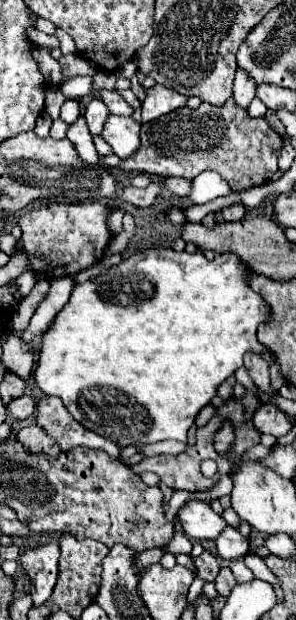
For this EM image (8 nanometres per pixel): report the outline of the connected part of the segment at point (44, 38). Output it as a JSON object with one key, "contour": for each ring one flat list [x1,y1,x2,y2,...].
{"contour":[[35,27,27,29,27,37,29,37,29,41,31,41,33,45,37,45,37,47,59,47,57,39,53,39,53,37,49,37,49,35,37,31]]}

